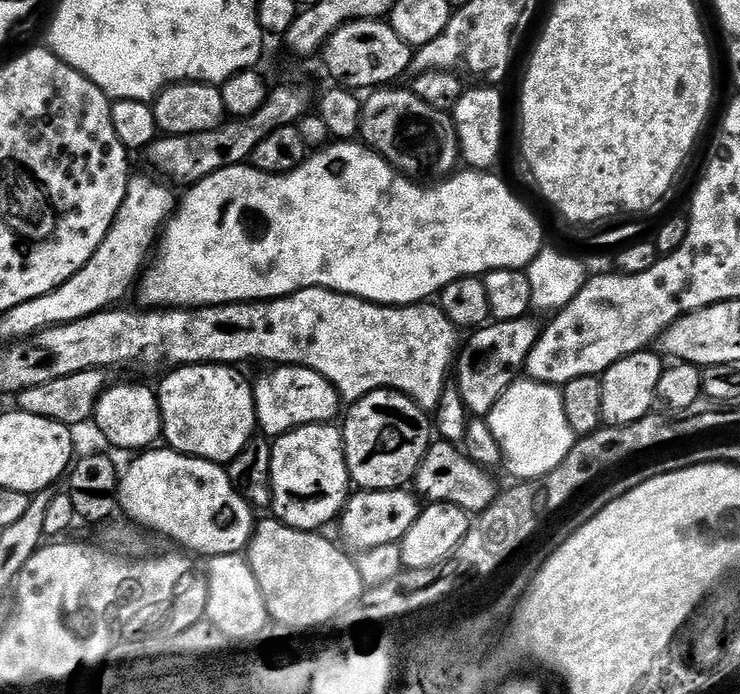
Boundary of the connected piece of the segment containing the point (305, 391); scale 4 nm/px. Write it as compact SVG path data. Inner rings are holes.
M282 364L255 381L252 393L256 399L256 421L263 435L269 438L284 436L302 426L326 424L341 415L340 393L322 374L297 364Z

